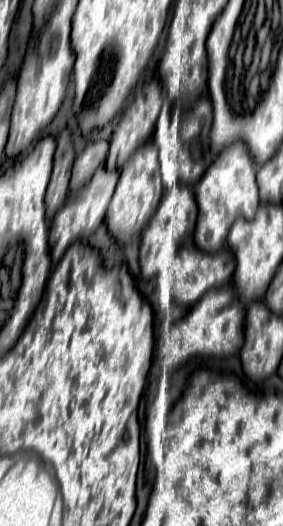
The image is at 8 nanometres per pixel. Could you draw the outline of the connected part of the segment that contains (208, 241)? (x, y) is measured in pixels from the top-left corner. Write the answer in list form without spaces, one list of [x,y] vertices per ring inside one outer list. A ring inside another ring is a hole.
[[[231,144],[231,148],[223,148],[219,156],[209,164],[207,172],[193,184],[193,194],[197,200],[199,216],[193,232],[193,240],[197,248],[205,252],[217,252],[223,248],[227,232],[233,220],[243,214],[247,220],[253,218],[259,206],[259,186],[255,182],[255,164],[251,164],[251,156],[247,156],[247,148],[243,144]]]

